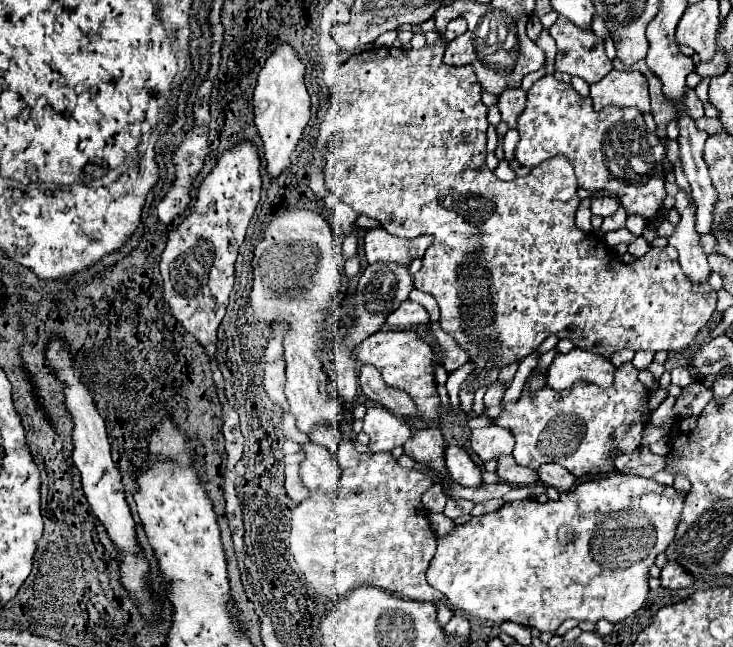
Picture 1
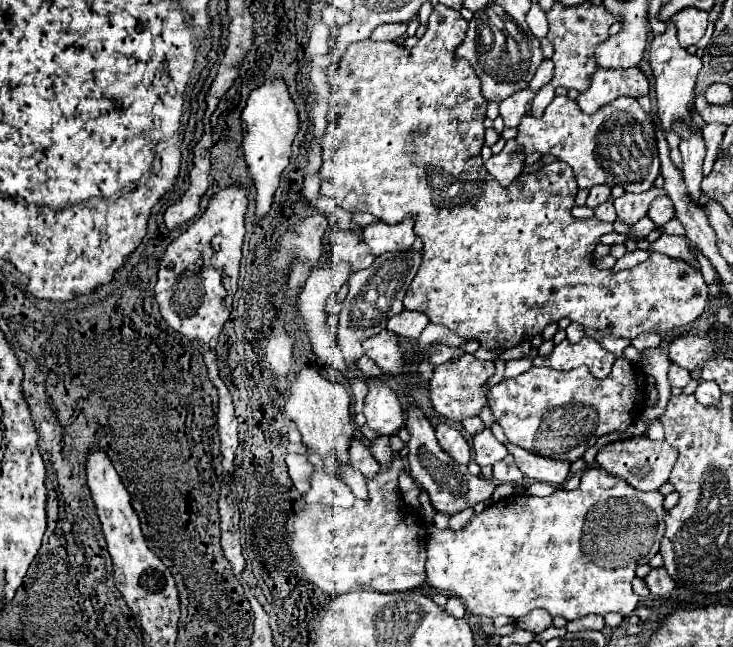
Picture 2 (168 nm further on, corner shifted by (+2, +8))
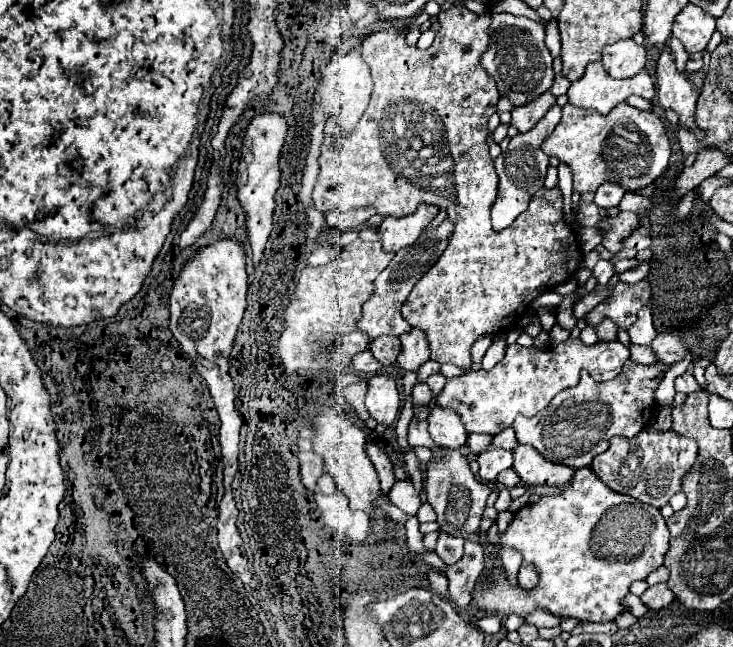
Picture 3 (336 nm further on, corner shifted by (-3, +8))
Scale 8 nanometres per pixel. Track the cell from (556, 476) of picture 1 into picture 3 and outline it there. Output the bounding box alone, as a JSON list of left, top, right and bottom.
[513,444,575,486]

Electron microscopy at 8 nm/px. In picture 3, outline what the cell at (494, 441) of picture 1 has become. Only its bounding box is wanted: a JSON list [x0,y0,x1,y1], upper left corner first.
[477,448,513,482]

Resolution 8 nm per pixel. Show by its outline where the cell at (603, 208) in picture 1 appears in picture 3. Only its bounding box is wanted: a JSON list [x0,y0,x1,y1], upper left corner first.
[595,184,625,210]

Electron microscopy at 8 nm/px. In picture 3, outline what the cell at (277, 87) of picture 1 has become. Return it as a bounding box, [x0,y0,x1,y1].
[237,112,289,264]

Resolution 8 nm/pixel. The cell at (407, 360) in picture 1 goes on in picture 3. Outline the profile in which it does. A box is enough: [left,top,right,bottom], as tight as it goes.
[369,336,401,366]

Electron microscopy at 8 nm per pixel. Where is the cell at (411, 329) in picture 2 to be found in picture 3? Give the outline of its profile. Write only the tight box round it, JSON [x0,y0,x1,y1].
[397,328,429,370]

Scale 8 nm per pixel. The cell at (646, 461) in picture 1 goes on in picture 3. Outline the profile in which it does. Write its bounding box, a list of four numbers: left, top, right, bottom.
[593,428,697,508]

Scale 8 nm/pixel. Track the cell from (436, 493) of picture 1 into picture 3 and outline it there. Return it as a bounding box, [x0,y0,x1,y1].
[435,532,463,564]

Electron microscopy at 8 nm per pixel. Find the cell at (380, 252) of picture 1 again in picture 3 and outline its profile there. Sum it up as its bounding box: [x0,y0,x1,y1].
[377,204,439,252]

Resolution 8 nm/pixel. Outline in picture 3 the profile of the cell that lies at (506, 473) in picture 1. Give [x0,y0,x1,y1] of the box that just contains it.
[497,468,521,488]

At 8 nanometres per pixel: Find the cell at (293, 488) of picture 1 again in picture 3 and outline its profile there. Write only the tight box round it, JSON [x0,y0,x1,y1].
[299,452,324,490]

